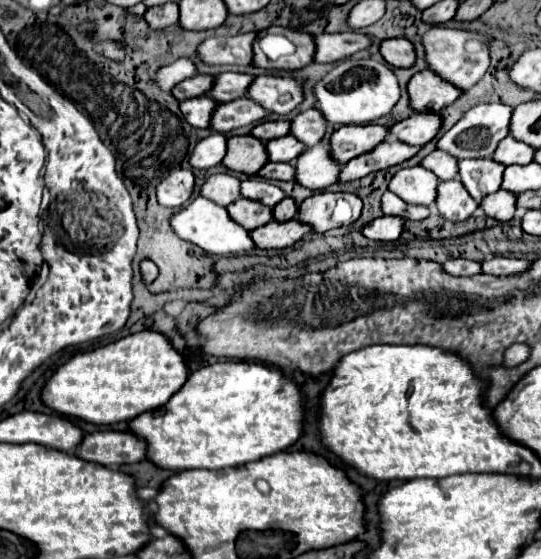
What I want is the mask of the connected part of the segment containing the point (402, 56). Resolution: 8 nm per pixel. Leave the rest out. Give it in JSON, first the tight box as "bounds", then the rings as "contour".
{"bounds":[380,40,416,68],"contour":[[[384,40],[380,44],[382,58],[396,68],[410,68],[416,58],[414,44],[410,40]]]}

